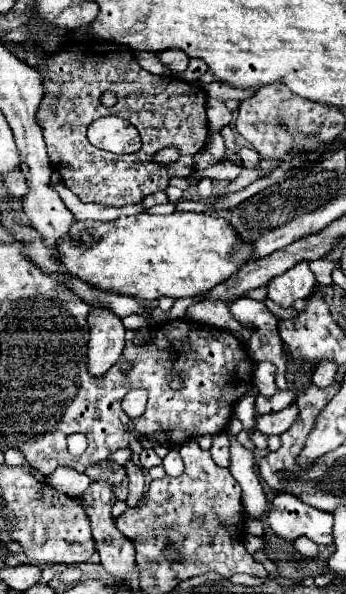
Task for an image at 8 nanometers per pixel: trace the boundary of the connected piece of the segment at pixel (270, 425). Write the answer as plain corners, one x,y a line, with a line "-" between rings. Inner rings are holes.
289,405
289,407
285,407
285,409
279,411
279,413
271,413
271,415
259,417
255,427
257,427
263,435
281,435
281,433
285,433
285,431
293,425
293,421
297,419
297,415
299,415
297,405

